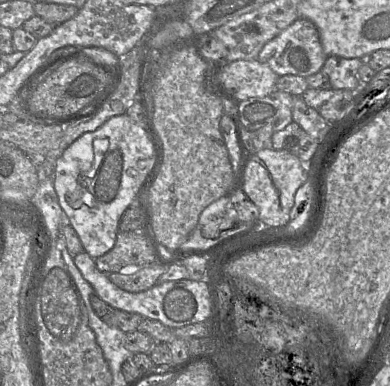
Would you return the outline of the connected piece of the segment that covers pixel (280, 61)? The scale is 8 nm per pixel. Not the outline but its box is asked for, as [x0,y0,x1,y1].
[257,18,327,78]

